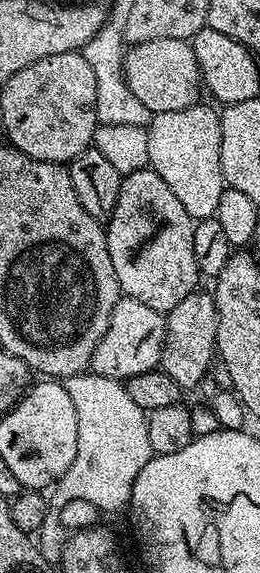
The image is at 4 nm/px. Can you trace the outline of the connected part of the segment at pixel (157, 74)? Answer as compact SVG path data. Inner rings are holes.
M156 38L156 42L133 45L125 53L125 75L129 90L153 114L190 108L199 103L198 95L204 92L193 43L176 38Z

